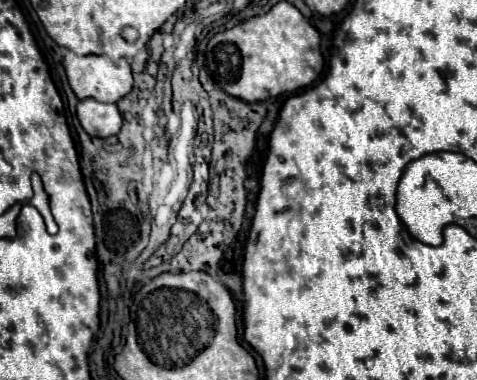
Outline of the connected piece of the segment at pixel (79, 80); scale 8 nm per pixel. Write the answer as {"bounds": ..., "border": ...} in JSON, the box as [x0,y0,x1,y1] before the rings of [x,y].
{"bounds":[64,52,132,104],"border":[[[74,52],[64,54],[64,70],[70,82],[70,88],[78,96],[78,100],[84,98],[96,98],[98,102],[112,102],[116,104],[120,98],[124,98],[132,90],[132,70],[126,60],[112,62],[110,58],[102,56],[76,56]]]}

